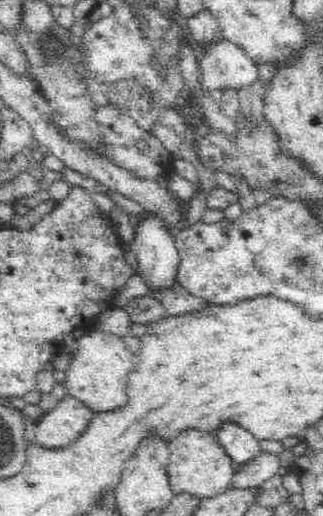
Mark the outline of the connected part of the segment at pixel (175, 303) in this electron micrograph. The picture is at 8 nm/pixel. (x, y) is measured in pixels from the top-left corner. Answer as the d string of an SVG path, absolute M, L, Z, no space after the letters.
M178 282L170 290L167 289L164 293L150 296L160 302L170 316L182 316L187 312L202 310L202 308L210 306L210 303L204 298L191 294L179 285Z

